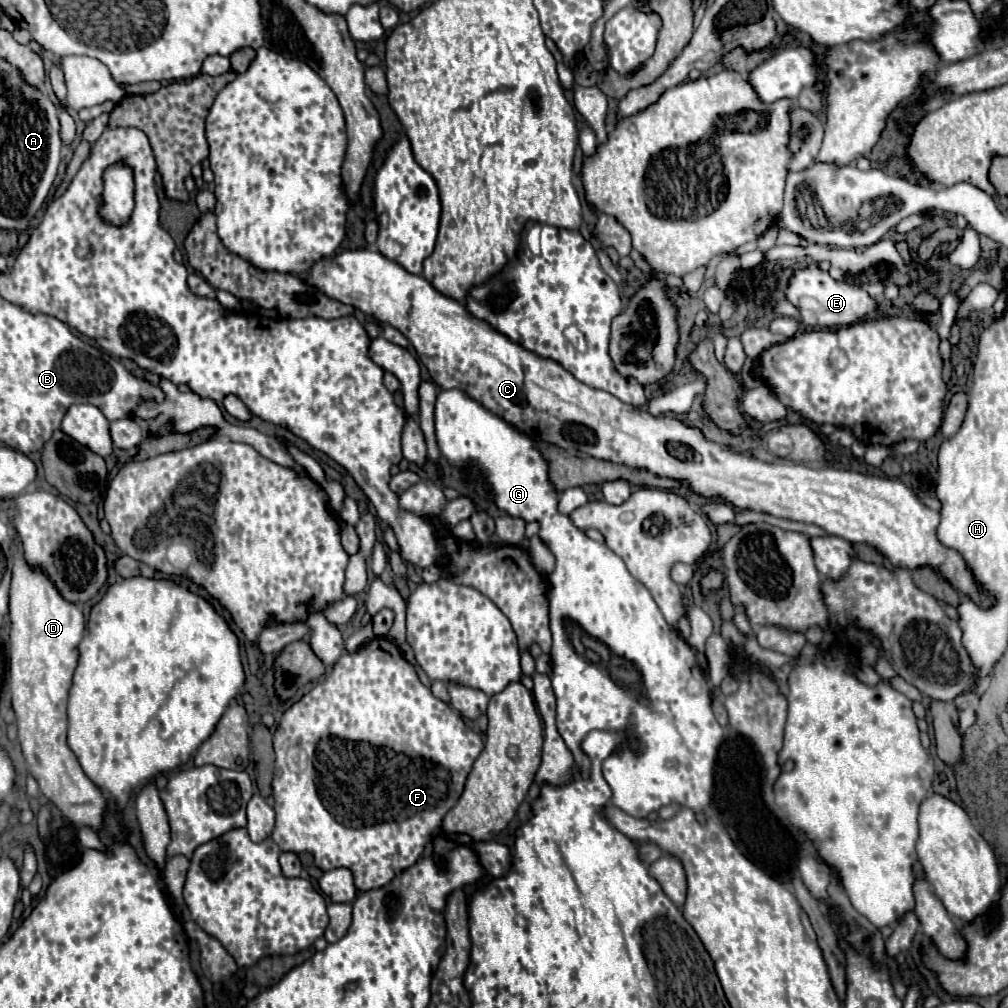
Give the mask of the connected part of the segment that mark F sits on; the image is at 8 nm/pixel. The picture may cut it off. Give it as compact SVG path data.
M387 637L371 639L363 649L355 653L345 653L327 675L325 683L315 685L307 695L303 695L297 703L293 703L281 717L281 727L277 725L275 731L275 777L273 777L273 797L275 797L275 843L281 851L295 851L295 853L311 853L315 857L315 865L323 871L335 867L347 867L355 875L355 887L365 893L371 889L385 887L397 875L401 875L407 867L415 865L421 853L425 851L427 841L431 839L433 831L439 829L445 813L457 803L463 791L463 783L473 767L473 761L483 749L483 741L479 734L463 723L461 715L451 709L441 699L435 699L431 691L419 681L413 665L401 657L399 647L389 641Z

